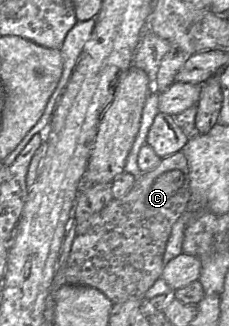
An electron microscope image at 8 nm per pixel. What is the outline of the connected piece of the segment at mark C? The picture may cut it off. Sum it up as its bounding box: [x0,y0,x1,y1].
[65,151,191,304]

